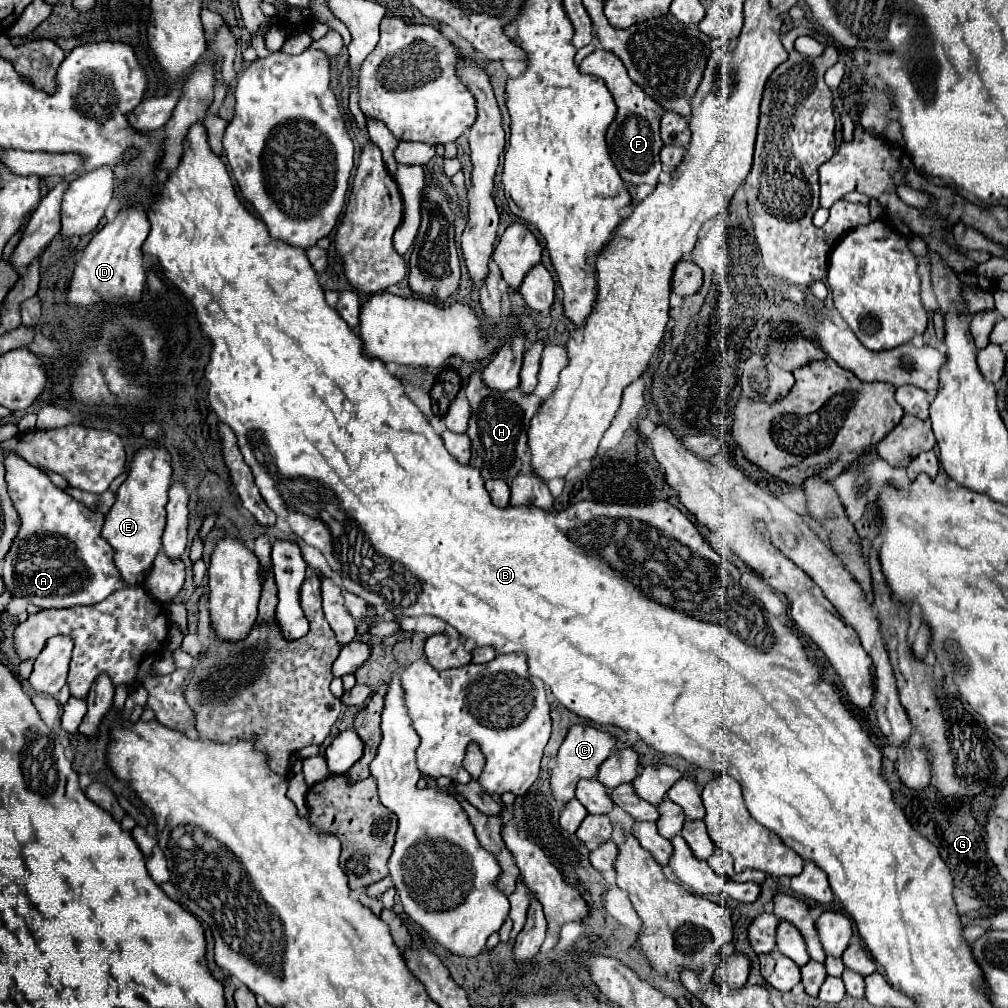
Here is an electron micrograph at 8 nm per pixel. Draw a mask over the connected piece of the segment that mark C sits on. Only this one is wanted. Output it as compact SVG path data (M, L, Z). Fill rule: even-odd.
M583 724L571 726L567 736L565 736L565 740L563 740L563 744L559 746L557 766L551 772L551 790L553 790L553 796L559 798L561 802L569 802L575 796L577 782L581 778L595 778L599 766L611 756L613 746L615 746L615 736L611 736L605 730L597 730L593 726L583 726Z

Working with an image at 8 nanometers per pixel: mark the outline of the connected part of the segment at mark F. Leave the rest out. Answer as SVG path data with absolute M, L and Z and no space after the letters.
M605 50L591 52L579 64L579 70L581 70L581 74L593 74L593 76L603 78L609 92L613 94L617 114L615 114L615 120L609 124L605 138L607 138L611 160L613 160L615 168L619 170L621 178L635 186L639 186L639 184L655 186L657 178L661 174L659 152L663 148L663 140L659 134L659 122L663 116L663 108L649 94L645 94L645 90L641 90L641 86L637 86L629 78L623 62L611 52L605 52Z

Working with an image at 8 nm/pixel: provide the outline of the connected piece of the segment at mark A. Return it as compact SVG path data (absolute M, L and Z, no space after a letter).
M7 456L5 468L7 468L9 494L21 516L21 530L19 530L9 554L5 556L5 564L1 570L1 576L5 572L3 582L11 590L13 596L25 598L29 604L35 604L37 608L71 608L71 606L101 602L109 594L113 594L121 588L127 588L127 586L141 586L141 582L129 584L121 578L121 574L113 562L113 548L101 536L101 528L105 524L103 514L89 510L87 506L83 506L81 502L71 498L67 492L59 490L49 480L47 474L29 466L23 458Z

